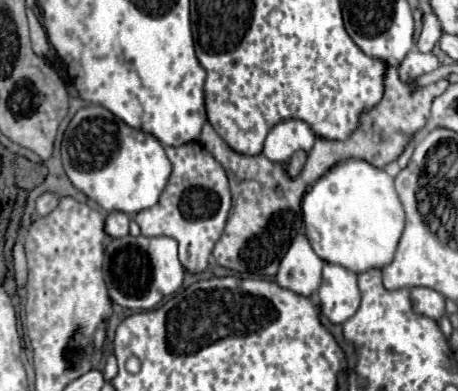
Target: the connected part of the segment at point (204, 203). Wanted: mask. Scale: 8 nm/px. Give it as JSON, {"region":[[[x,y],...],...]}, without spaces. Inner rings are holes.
{"region":[[[197,141],[181,147],[165,147],[165,153],[173,165],[167,187],[157,205],[137,213],[135,223],[141,227],[141,235],[145,237],[173,237],[179,243],[179,261],[183,269],[189,273],[201,273],[207,269],[213,245],[219,241],[227,221],[231,207],[229,181],[221,163]]]}

